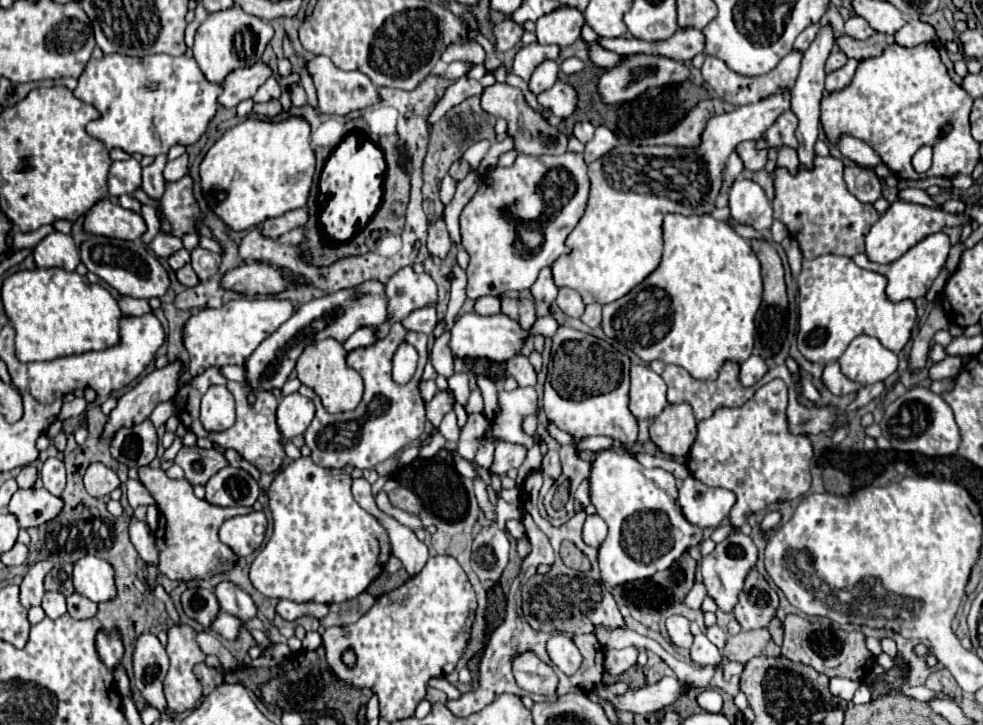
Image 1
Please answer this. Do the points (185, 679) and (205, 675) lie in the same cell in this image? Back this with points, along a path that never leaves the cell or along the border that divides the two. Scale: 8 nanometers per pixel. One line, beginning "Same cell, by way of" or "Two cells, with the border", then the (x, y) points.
Two cells, with the border (203, 698), (202, 686), (201, 683), (197, 680), (197, 677), (195, 676), (194, 667), (197, 664), (200, 664), (201, 662), (205, 661)

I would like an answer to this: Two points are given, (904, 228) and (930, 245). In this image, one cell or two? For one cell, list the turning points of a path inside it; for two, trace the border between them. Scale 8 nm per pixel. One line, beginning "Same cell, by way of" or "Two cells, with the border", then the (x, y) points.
Two cells, with the border (864, 253), (871, 262), (878, 265), (889, 265), (899, 260), (909, 248), (915, 246), (925, 236), (942, 231)

